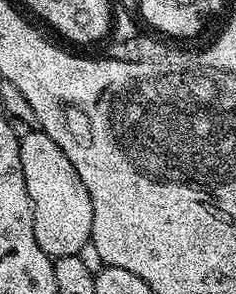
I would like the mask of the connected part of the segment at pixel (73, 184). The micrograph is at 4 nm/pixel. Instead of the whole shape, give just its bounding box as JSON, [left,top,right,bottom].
[20,128,88,257]

